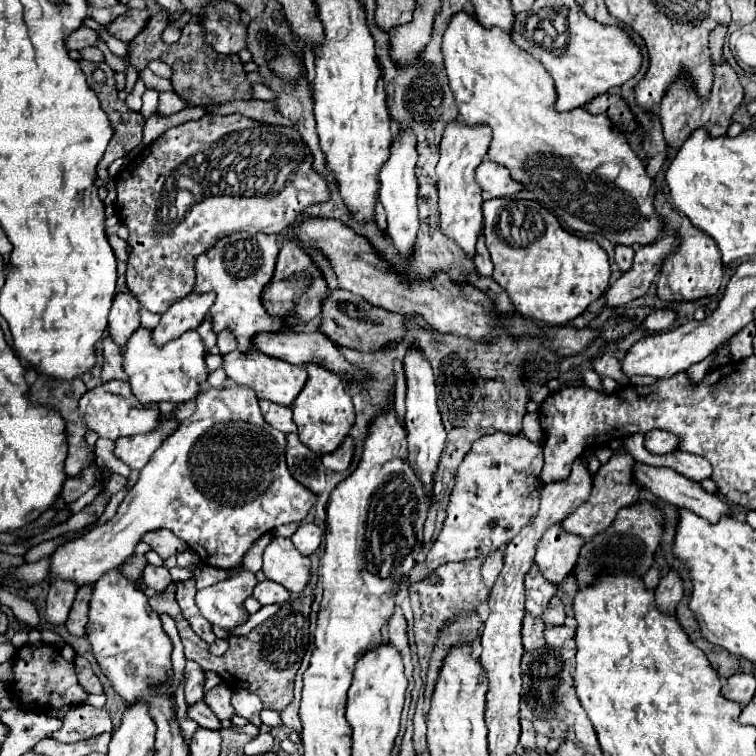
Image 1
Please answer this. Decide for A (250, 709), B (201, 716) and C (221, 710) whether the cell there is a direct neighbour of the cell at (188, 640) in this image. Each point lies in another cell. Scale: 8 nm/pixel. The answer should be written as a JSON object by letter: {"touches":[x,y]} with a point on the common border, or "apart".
{"A":{"touches":[251,693]},"B":"apart","C":{"touches":[228,687]}}

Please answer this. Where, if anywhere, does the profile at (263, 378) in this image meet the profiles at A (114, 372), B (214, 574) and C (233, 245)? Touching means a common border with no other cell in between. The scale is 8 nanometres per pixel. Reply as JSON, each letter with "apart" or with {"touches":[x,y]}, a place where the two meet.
{"A":"apart","B":"apart","C":{"touches":[243,352]}}

